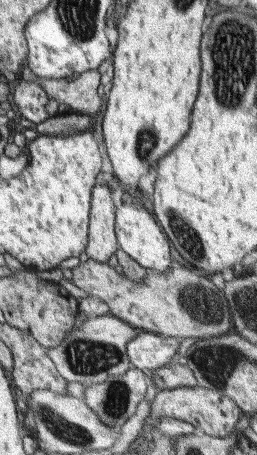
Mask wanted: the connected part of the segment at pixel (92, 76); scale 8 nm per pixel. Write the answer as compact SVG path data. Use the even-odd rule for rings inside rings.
M22 67L20 76L26 82L36 82L44 88L47 96L58 104L67 104L72 112L79 112L85 115L95 115L101 106L101 98L98 90L101 75L97 69L91 72L83 72L77 79L67 81L64 78L41 78L27 67Z

